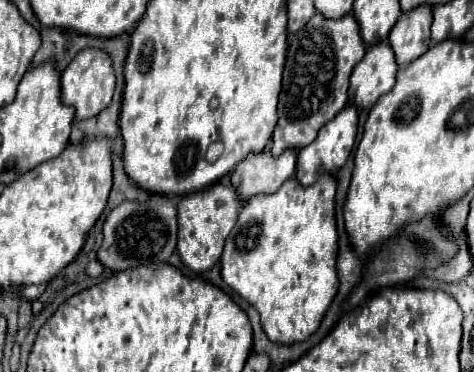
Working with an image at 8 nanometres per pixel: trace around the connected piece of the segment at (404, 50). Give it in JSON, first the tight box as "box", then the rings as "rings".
{"box":[388,7,432,67],"rings":[[[414,7],[414,11],[406,11],[406,15],[400,15],[398,23],[392,27],[388,39],[396,53],[396,63],[400,67],[406,67],[410,61],[420,57],[430,47],[430,23],[432,23],[432,7]]]}

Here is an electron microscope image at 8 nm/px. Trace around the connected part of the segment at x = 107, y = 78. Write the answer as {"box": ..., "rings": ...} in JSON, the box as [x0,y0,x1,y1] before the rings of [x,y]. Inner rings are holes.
{"box":[60,49,116,119],"rings":[[[82,49],[62,73],[60,85],[62,85],[62,103],[72,105],[76,109],[76,119],[90,119],[98,115],[102,109],[110,105],[116,87],[110,55],[102,49]]]}

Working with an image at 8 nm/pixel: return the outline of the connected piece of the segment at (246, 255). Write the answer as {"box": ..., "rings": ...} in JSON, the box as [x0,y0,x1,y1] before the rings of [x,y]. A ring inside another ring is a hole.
{"box":[220,173,338,343],"rings":[[[332,173],[320,175],[318,181],[310,187],[302,187],[296,177],[290,177],[276,193],[262,193],[248,199],[230,237],[226,239],[220,259],[222,279],[260,313],[262,329],[266,331],[268,339],[276,343],[294,343],[308,339],[318,329],[328,305],[338,291],[336,187],[338,181]]]}

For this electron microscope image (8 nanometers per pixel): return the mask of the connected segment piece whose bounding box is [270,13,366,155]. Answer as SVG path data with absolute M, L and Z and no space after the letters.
M316 13L290 41L284 85L278 103L278 125L272 135L272 155L280 155L286 147L300 149L310 145L320 127L334 119L348 103L348 77L354 65L364 57L366 43L358 35L358 21L352 13L340 19L328 19Z

